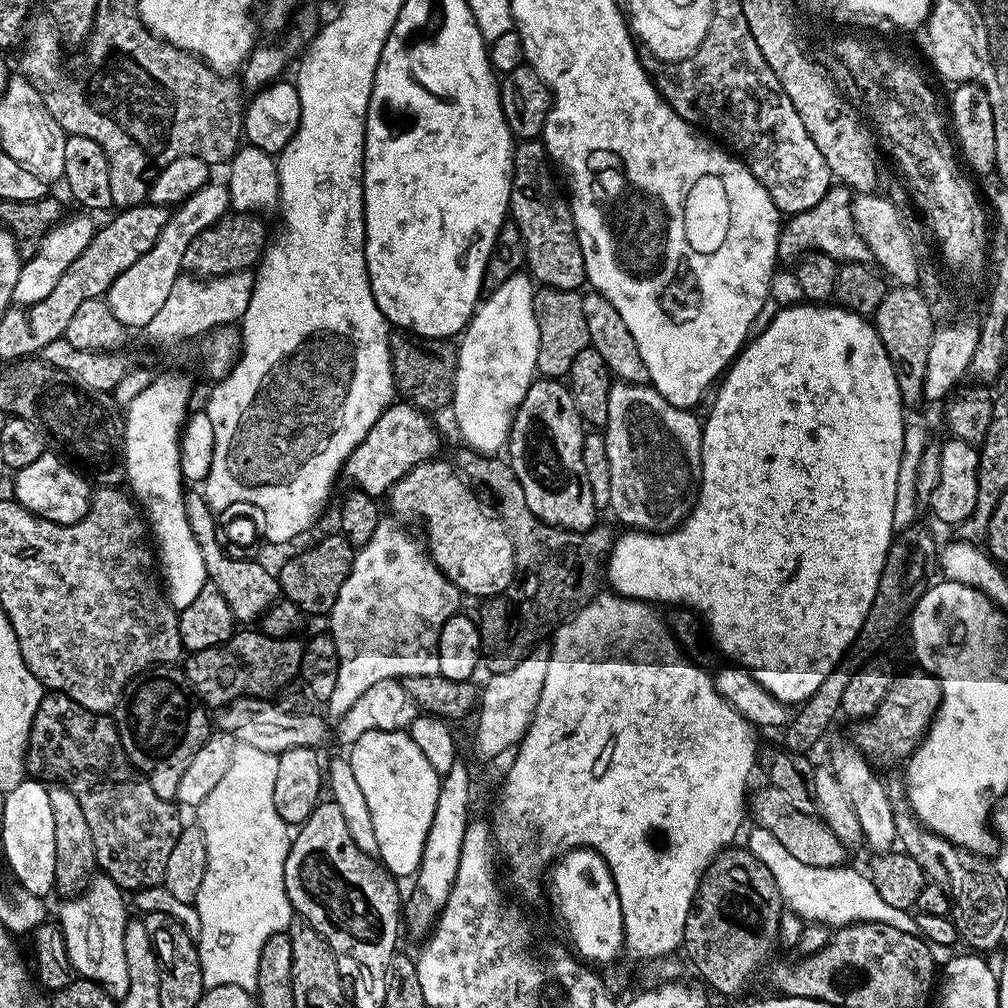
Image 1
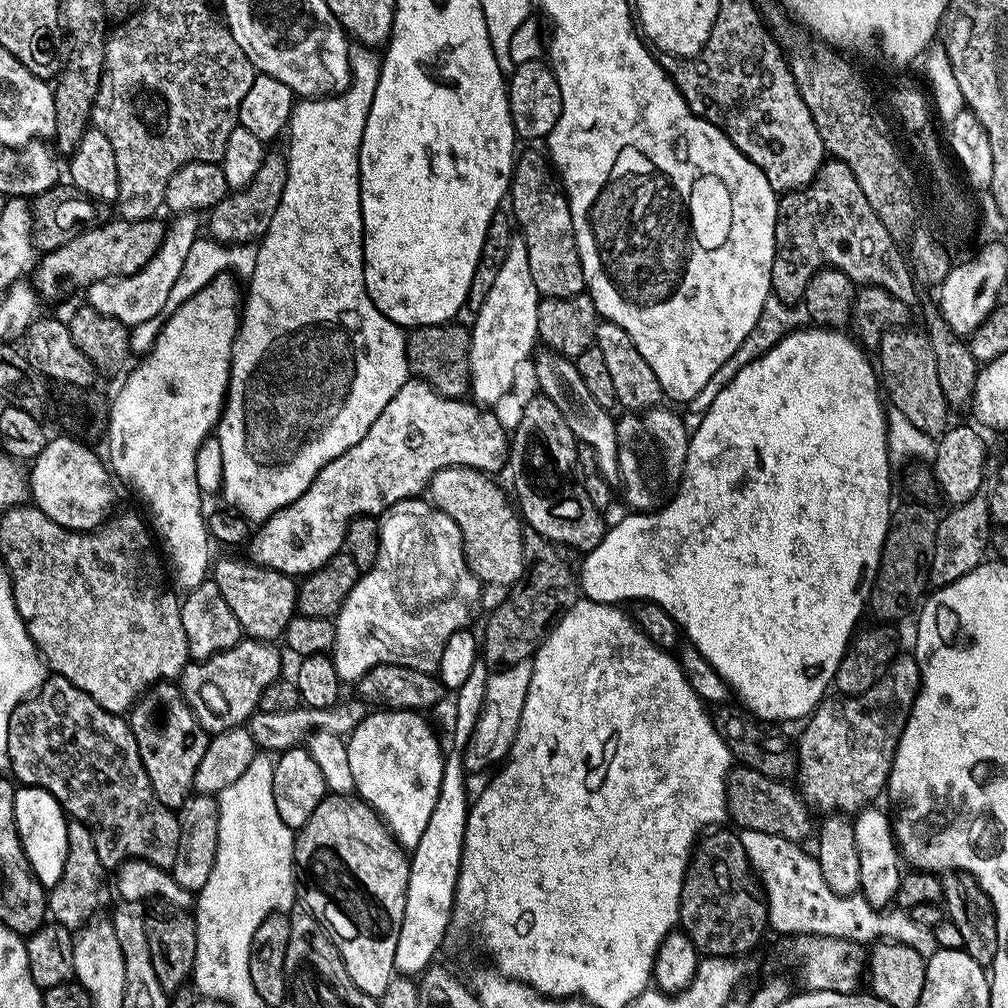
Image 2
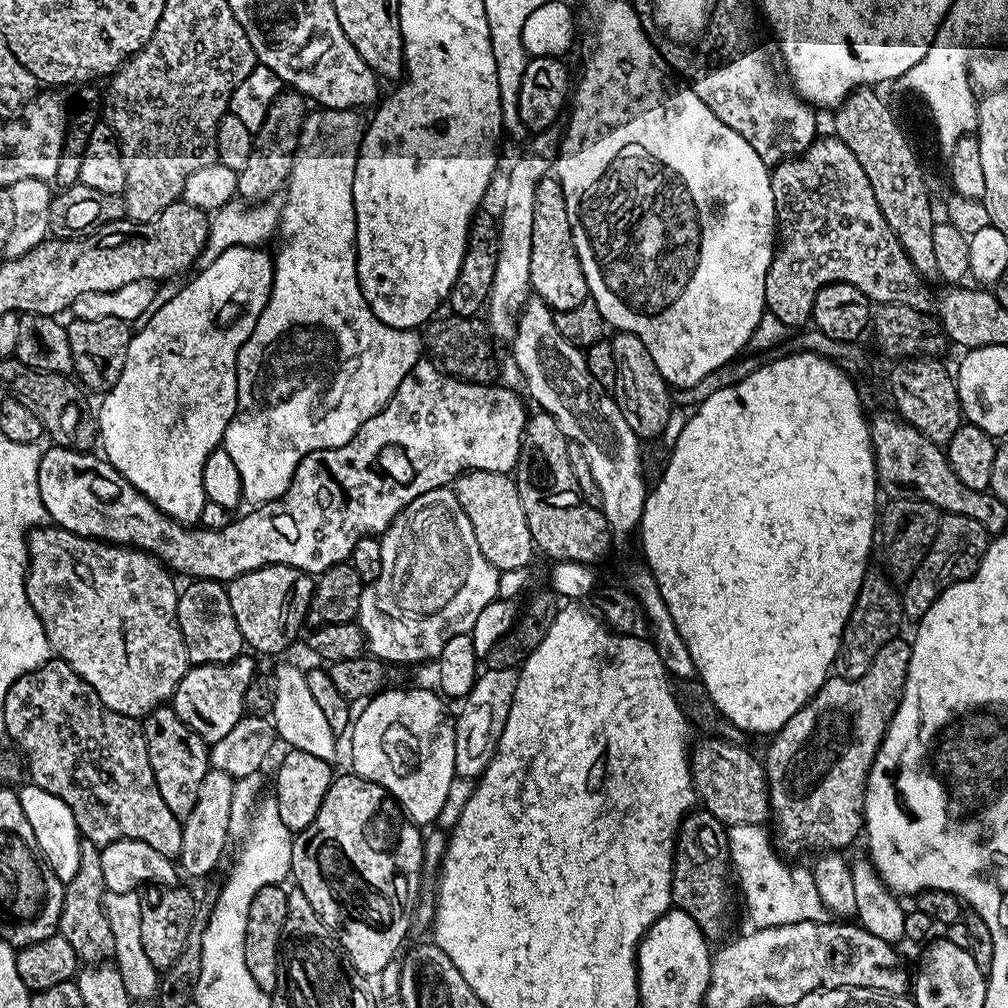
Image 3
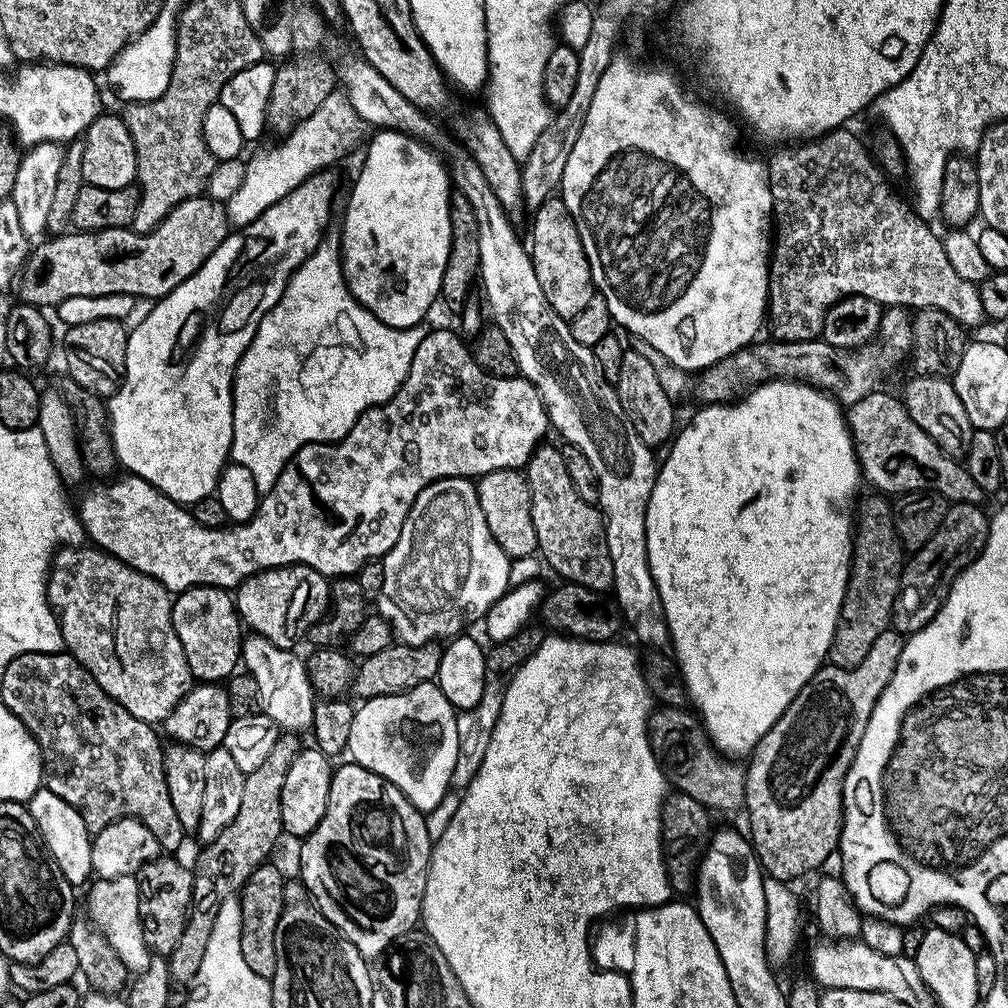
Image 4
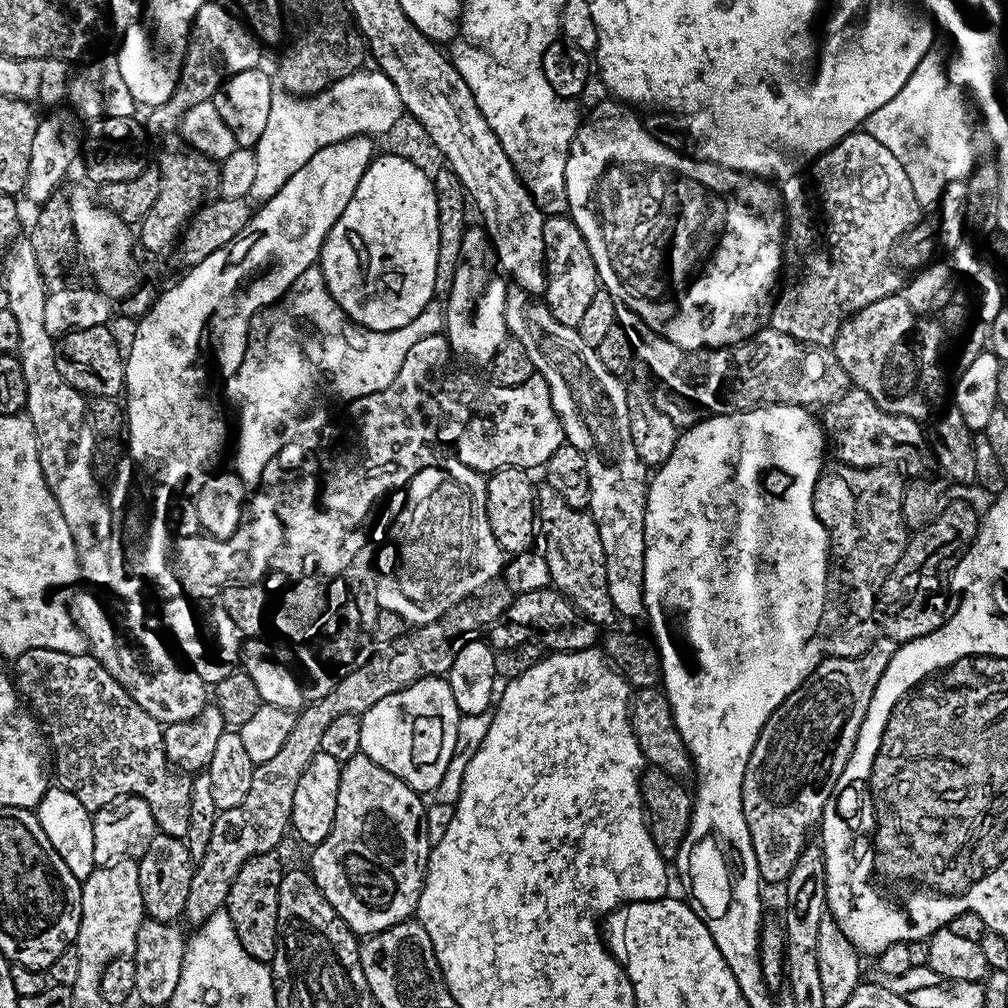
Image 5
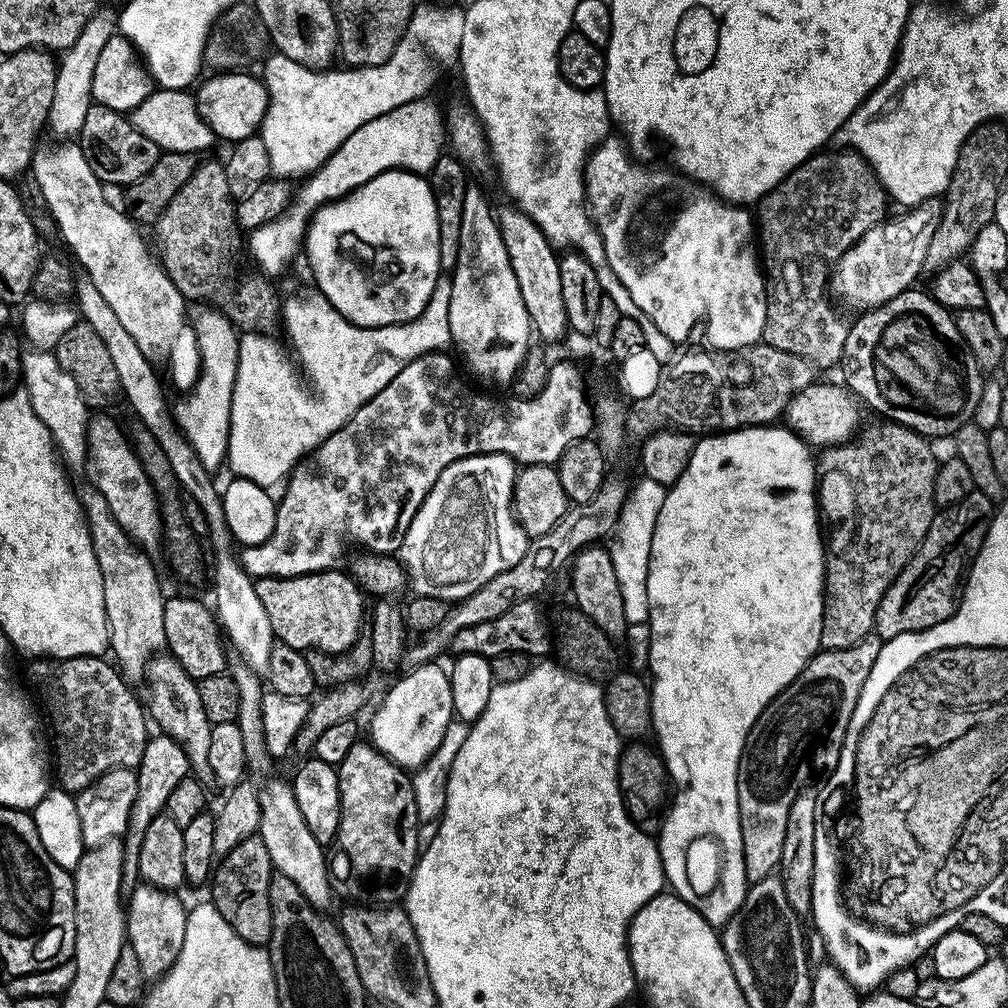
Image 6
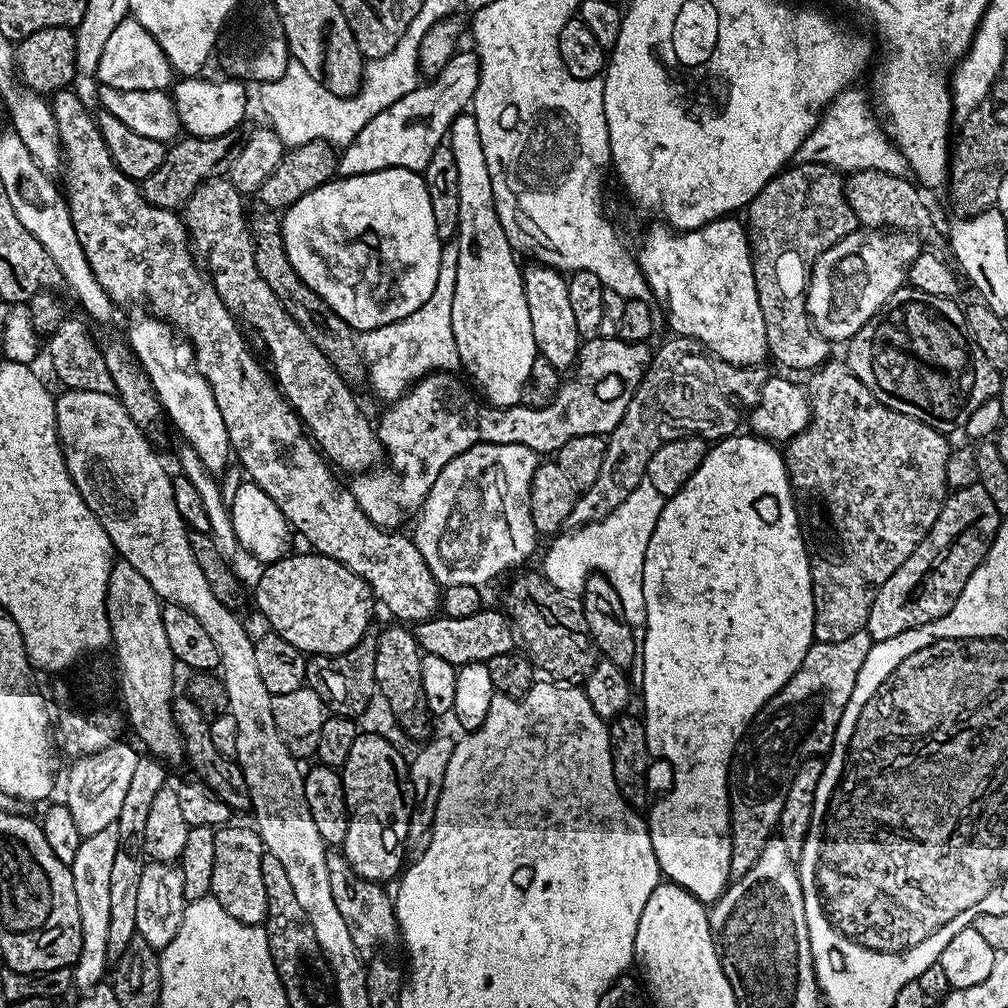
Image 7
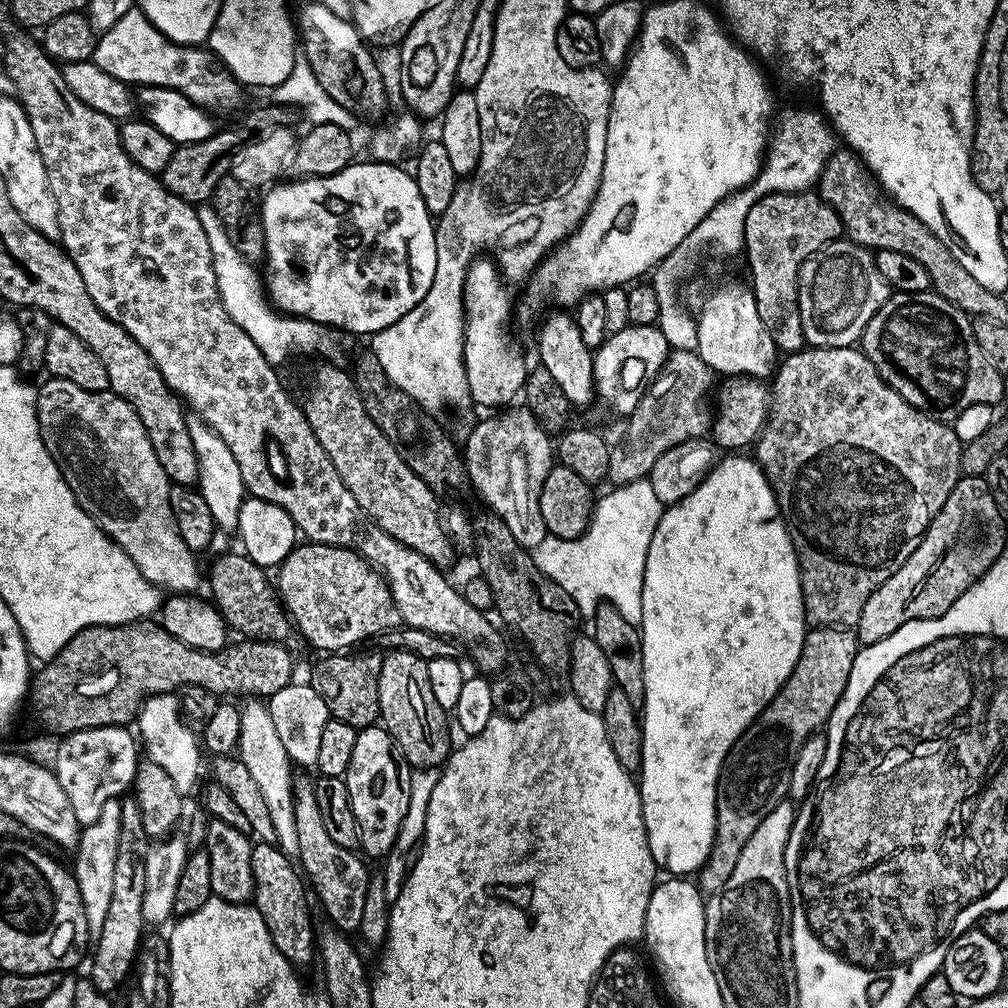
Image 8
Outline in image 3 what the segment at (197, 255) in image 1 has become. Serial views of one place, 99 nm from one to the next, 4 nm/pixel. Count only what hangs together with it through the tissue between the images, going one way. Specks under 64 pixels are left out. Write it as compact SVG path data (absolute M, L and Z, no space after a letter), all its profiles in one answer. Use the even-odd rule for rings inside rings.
M281 91L278 99L270 106L262 126L253 135L250 159L237 175L236 195L241 201L263 202L281 195L288 183L288 175L292 172L296 153L300 151L300 131L309 111L309 105L299 92Z

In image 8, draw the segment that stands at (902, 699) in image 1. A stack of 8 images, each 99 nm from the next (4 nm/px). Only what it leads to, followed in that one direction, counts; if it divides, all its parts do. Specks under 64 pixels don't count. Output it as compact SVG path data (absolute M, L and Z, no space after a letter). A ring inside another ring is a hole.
M817 628L805 631L802 654L780 693L760 712L756 721L736 740L736 745L728 751L727 758L720 771L720 781L716 787L716 833L710 854L698 873L698 887L701 893L711 894L722 890L730 874L734 874L734 866L742 854L742 846L750 842L750 834L758 830L762 818L774 810L788 796L790 774L796 761L798 750L806 738L812 733L821 731L832 716L834 706L842 698L846 690L846 682L850 678L850 670L854 666L854 658L858 651L855 631L847 628Z

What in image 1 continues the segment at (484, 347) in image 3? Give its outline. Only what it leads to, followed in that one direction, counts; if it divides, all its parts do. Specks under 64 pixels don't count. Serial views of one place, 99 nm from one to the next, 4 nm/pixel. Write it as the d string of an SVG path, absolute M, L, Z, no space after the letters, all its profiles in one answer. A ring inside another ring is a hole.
M393 335L392 341L392 383L405 401L425 414L433 414L439 408L447 409L452 402L452 387L456 377L457 345L451 339L425 340L411 338L403 340Z

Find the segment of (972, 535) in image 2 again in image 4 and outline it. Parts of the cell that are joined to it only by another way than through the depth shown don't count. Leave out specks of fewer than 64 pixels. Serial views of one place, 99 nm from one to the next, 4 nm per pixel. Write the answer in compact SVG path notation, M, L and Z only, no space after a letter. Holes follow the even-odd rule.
M949 503L948 513L942 518L940 528L921 548L915 549L907 557L904 573L900 579L900 589L892 607L891 627L901 634L911 634L922 630L938 614L938 610L948 597L956 575L967 564L973 564L976 555L984 549L988 541L989 513L978 504Z

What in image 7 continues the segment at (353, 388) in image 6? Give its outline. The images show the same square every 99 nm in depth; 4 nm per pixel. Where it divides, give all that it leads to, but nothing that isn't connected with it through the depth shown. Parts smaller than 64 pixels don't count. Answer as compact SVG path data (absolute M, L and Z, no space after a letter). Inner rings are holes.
M448 242L441 247L438 282L434 294L406 318L381 328L363 333L362 351L366 380L384 402L391 402L403 396L417 380L433 372L455 373L461 367L458 346L452 333L452 303L454 302L454 282L456 281L456 263L458 254L455 243Z

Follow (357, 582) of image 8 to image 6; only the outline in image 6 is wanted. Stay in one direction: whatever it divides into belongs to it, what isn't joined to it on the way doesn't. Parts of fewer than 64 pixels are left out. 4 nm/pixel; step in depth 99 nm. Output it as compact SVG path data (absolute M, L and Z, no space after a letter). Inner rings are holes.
M340 570L308 572L304 576L260 576L256 580L256 593L266 610L266 618L270 618L273 637L291 648L345 652L360 637L362 625L366 620L365 593L351 575L343 576Z

